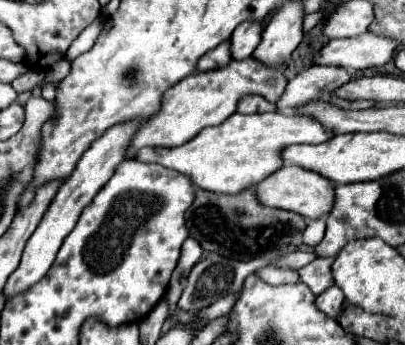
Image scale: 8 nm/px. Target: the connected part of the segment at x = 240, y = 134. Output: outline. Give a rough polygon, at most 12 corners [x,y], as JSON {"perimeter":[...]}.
{"perimeter":[[233,113],[181,147],[137,159],[199,189],[239,193],[293,143],[331,137],[299,113]]}

